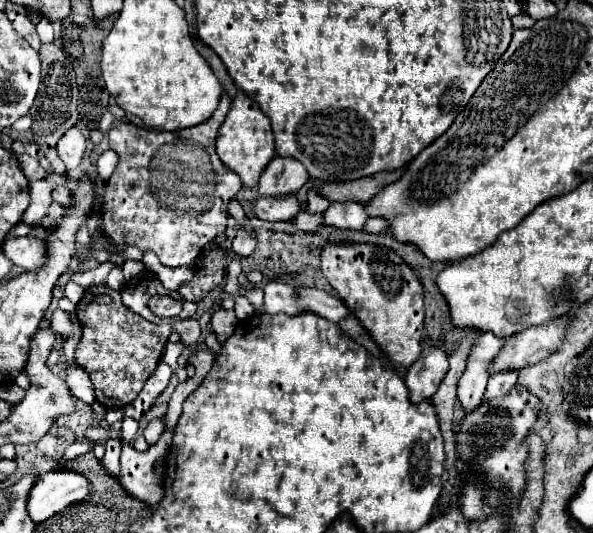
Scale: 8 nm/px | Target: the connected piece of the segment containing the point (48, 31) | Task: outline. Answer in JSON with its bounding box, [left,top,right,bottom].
[38,19,54,41]

